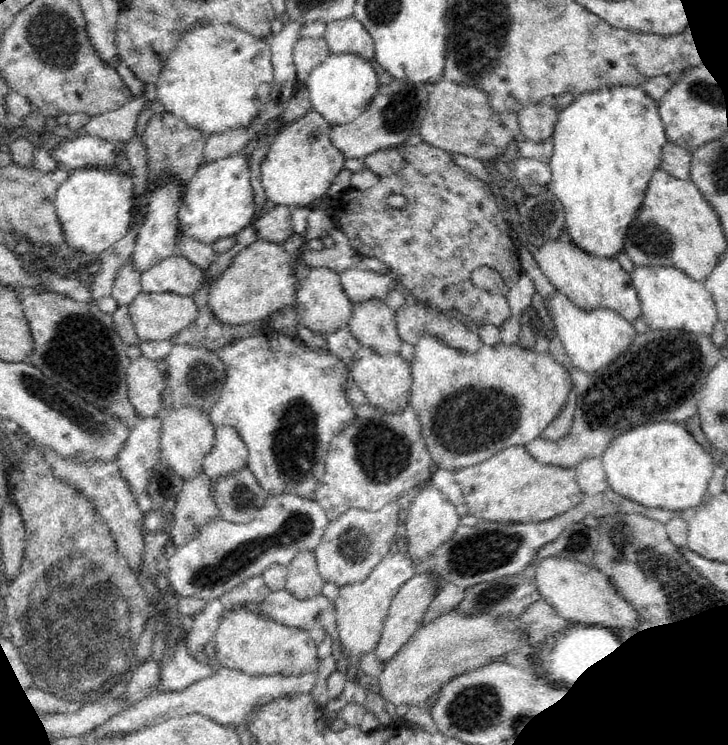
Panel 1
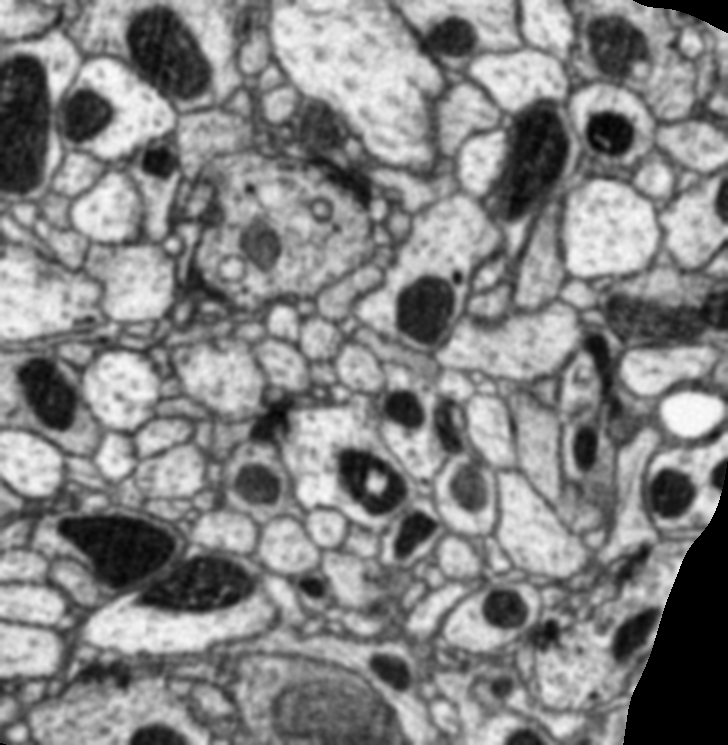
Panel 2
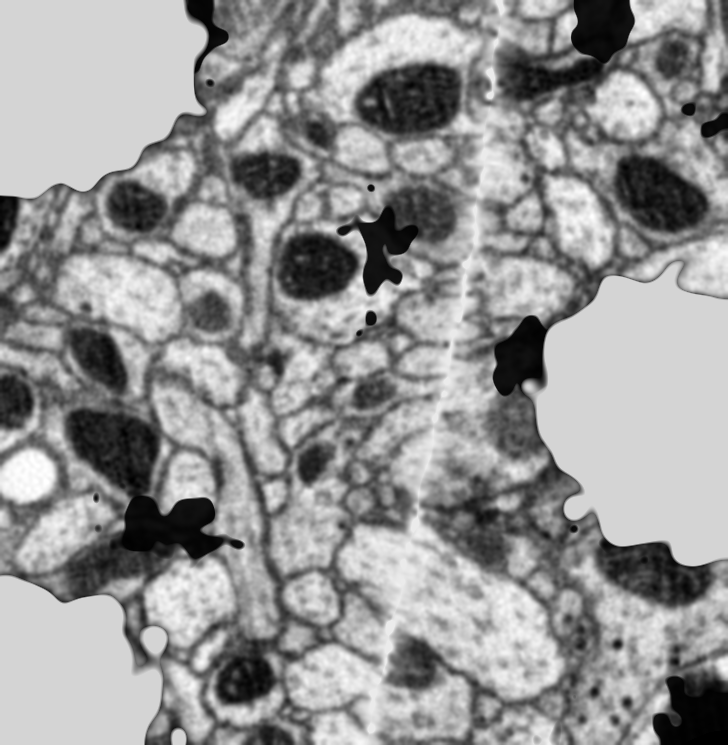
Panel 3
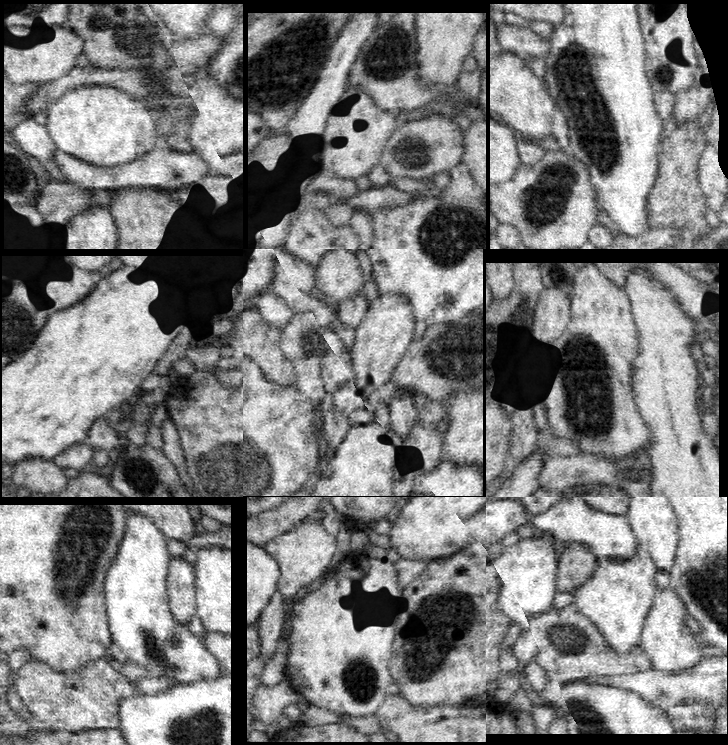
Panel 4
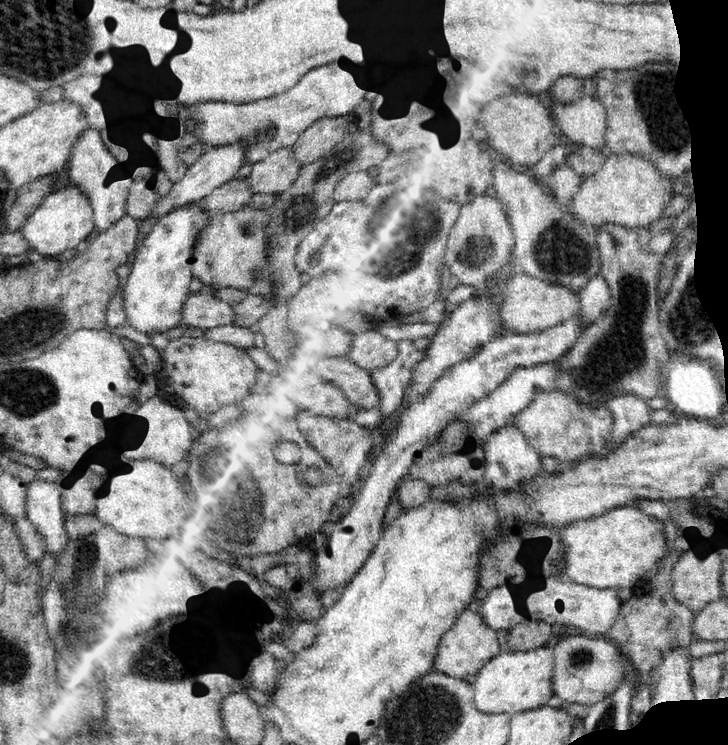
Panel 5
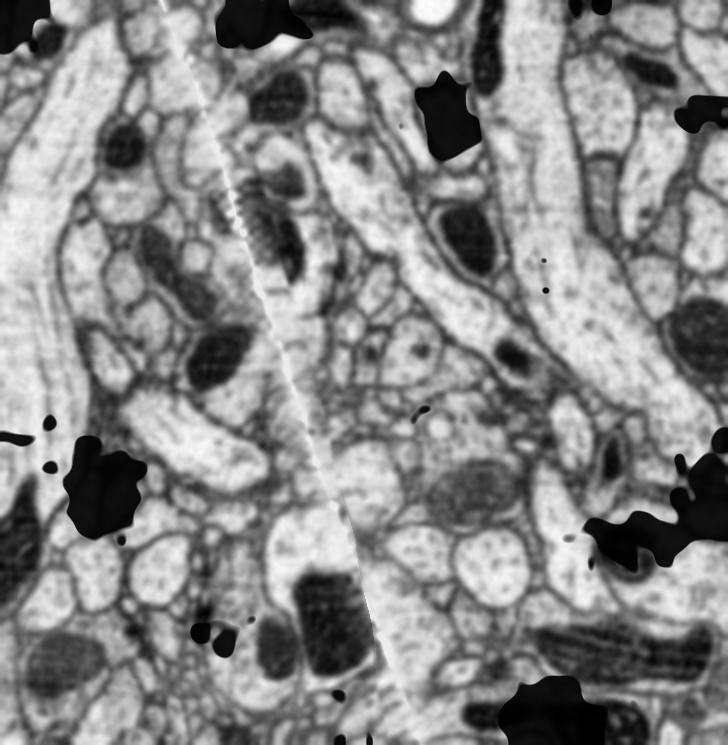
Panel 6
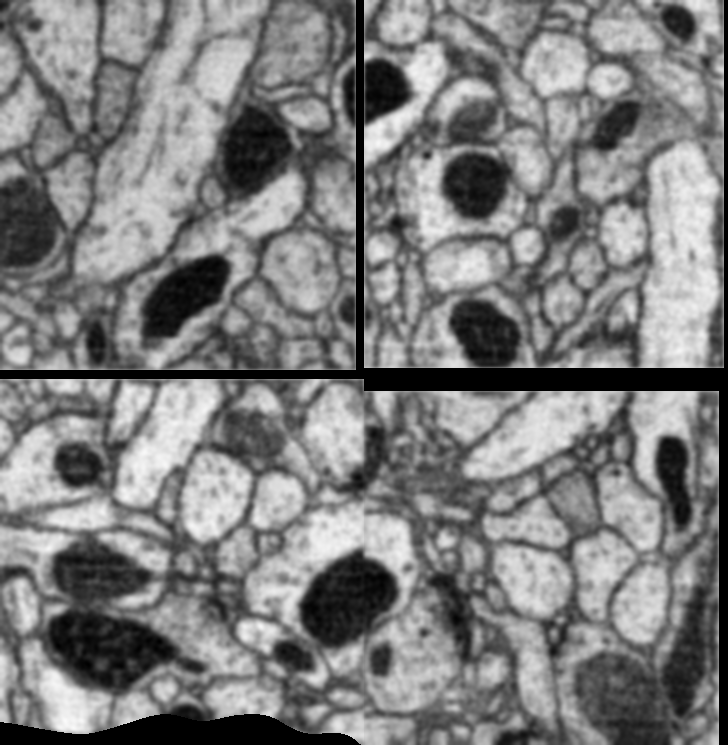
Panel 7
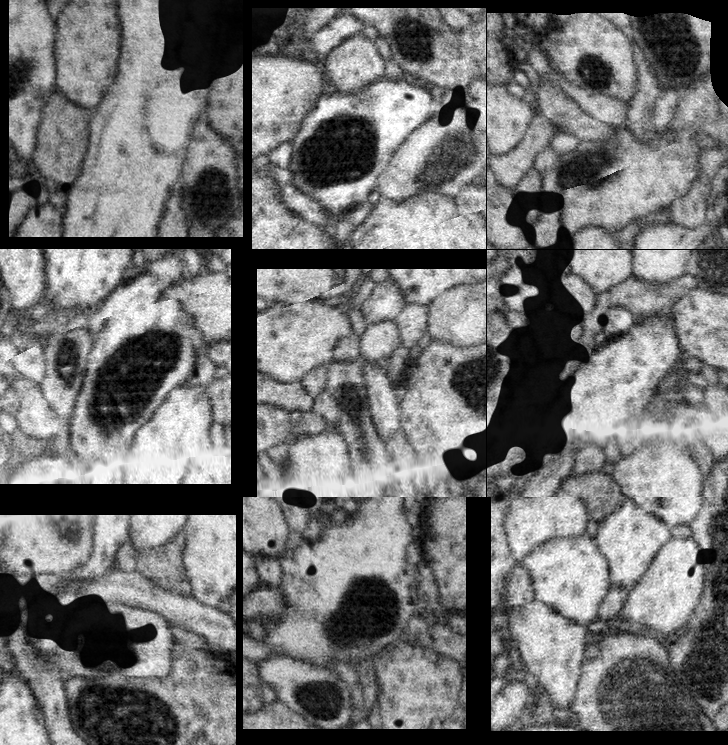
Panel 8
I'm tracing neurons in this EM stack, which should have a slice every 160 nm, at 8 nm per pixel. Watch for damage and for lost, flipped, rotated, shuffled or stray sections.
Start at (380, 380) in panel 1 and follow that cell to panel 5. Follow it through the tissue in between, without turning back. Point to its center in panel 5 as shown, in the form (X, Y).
(371, 350)

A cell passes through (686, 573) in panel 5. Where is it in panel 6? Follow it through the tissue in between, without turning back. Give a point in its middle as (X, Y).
(656, 27)

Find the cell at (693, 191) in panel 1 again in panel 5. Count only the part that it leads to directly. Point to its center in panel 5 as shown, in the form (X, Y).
(431, 732)

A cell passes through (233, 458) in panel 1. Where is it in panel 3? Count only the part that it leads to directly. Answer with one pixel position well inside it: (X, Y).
(341, 200)

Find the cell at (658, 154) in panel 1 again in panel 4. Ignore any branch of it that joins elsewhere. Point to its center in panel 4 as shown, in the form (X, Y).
(90, 358)

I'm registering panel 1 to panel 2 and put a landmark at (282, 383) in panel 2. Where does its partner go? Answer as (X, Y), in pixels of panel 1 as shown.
(310, 335)

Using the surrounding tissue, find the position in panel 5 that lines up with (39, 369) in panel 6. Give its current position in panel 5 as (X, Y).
(246, 65)

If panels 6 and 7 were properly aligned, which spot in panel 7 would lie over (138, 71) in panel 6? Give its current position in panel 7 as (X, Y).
(596, 71)

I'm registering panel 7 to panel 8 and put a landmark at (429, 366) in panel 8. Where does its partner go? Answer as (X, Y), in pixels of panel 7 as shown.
(433, 300)

